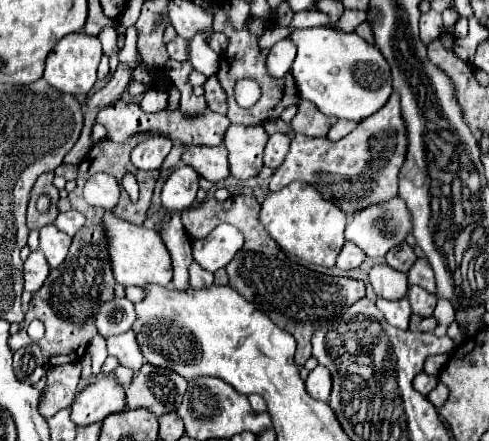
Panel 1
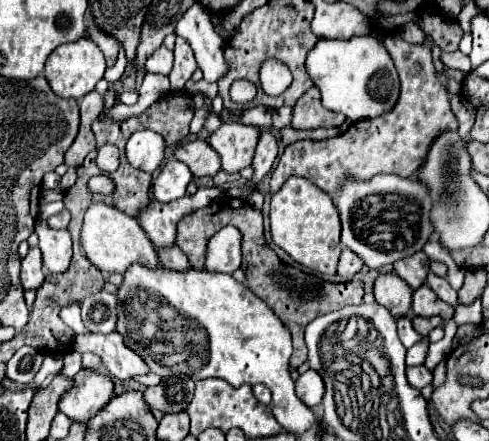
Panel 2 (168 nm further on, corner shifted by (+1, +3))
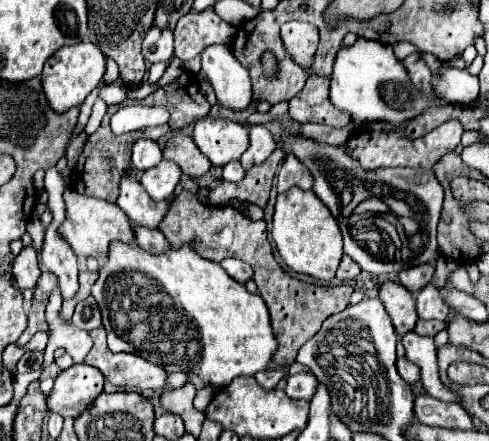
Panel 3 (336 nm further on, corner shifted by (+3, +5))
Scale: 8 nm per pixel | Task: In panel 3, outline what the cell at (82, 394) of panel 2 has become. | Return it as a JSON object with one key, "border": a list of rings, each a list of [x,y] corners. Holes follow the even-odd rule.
{"border":[[[74,364],[68,370],[62,370],[56,378],[50,396],[46,398],[48,410],[62,418],[76,418],[102,392],[102,386],[102,374],[96,368],[90,368],[88,364]]]}

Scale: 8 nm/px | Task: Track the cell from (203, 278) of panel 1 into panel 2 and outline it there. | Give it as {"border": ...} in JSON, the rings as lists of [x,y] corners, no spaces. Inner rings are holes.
{"border":[[[174,246],[172,250],[158,250],[158,258],[162,260],[162,266],[168,268],[168,270],[176,270],[176,272],[186,272],[190,270],[190,262],[186,258],[186,254]]]}

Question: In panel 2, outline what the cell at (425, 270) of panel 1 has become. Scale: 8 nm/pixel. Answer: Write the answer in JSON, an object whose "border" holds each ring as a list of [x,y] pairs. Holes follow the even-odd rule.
{"border":[[[428,274],[426,276],[426,284],[438,294],[438,298],[440,300],[444,300],[446,304],[452,304],[452,306],[456,306],[458,304],[458,296],[456,296],[456,290],[446,282],[446,278],[440,278],[440,276],[436,276],[436,274]]]}

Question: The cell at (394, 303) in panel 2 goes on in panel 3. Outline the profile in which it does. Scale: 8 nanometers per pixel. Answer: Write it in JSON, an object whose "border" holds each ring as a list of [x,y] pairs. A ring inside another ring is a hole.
{"border":[[[384,282],[380,286],[380,296],[378,298],[382,300],[386,312],[390,314],[398,336],[404,336],[406,332],[414,330],[416,320],[418,320],[416,300],[406,288],[402,288],[402,284]]]}

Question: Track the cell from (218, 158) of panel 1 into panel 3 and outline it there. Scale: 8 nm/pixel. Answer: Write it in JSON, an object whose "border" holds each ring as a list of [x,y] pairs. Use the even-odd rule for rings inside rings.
{"border":[[[178,132],[178,134],[172,134],[162,150],[162,156],[166,160],[172,160],[180,166],[180,170],[190,176],[190,178],[200,178],[204,176],[212,164],[210,160],[206,160],[206,156],[202,156],[202,152],[198,152],[198,146],[192,142],[190,136]]]}

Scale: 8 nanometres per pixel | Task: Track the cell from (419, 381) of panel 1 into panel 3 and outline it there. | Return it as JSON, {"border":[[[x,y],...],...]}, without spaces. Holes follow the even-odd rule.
{"border":[[[398,358],[398,360],[396,360],[396,368],[398,368],[398,374],[400,374],[408,384],[418,382],[418,366],[412,364],[410,360]]]}

